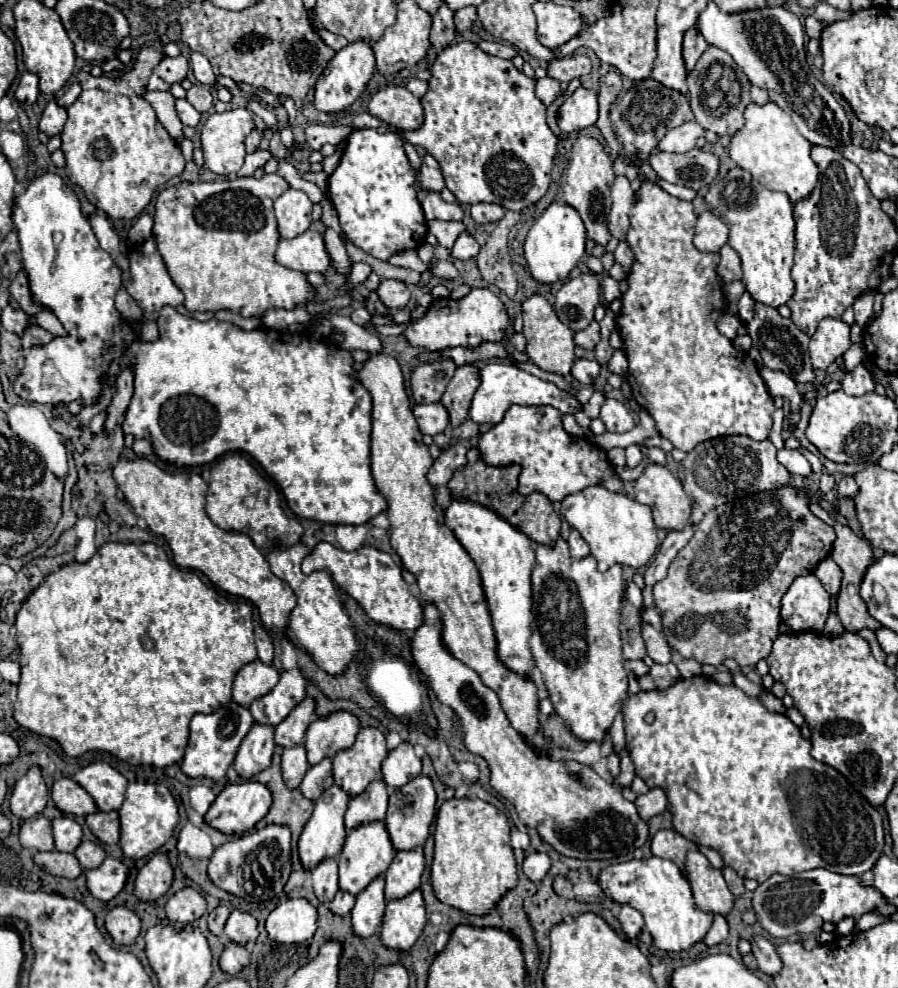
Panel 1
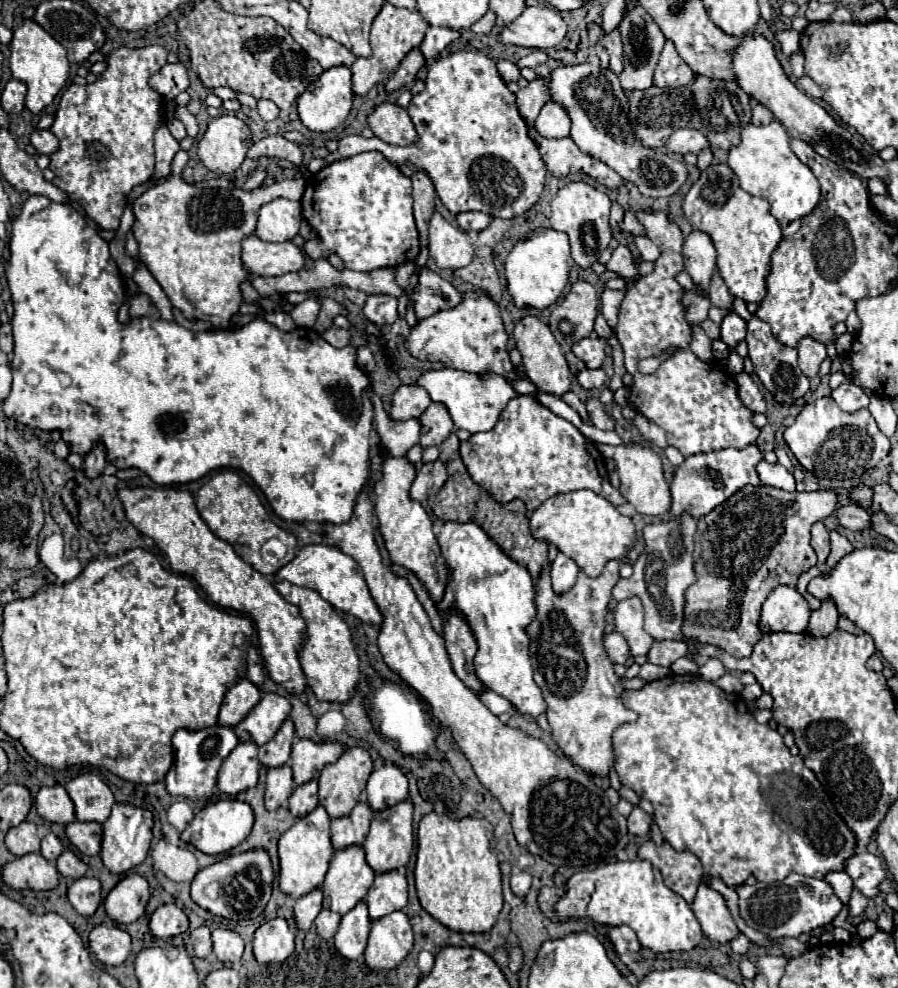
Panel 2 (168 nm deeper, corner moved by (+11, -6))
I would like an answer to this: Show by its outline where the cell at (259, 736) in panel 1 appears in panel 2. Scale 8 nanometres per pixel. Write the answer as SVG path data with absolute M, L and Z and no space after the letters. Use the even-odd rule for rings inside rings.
M239 743L235 751L223 761L219 769L217 787L221 793L235 797L251 787L255 787L259 777L259 759L257 759L257 745L255 743Z

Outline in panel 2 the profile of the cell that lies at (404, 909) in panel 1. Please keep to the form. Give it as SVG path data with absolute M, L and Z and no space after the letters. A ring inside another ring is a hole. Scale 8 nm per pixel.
M403 911L373 921L365 963L371 971L395 969L413 949L413 929Z

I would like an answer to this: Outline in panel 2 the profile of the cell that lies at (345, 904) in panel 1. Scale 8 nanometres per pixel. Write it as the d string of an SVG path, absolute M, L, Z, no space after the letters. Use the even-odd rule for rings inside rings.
M323 909L323 911L317 915L317 919L315 919L317 935L319 935L321 939L331 939L331 937L337 933L339 921L341 921L341 915L337 915L337 913L333 913L333 911Z

